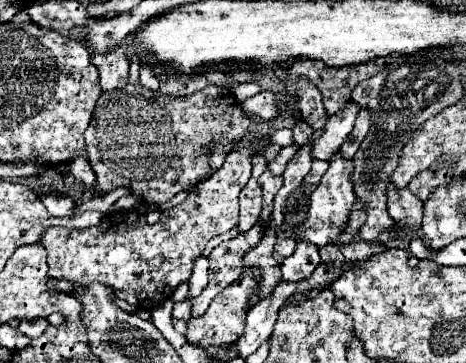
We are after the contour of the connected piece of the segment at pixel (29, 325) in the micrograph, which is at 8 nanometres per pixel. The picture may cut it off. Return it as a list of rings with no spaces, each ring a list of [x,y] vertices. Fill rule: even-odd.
[[[42,318],[42,320],[22,320],[20,326],[18,326],[18,330],[24,332],[26,336],[30,336],[30,338],[42,336],[42,332],[46,328],[48,328],[48,320],[46,318]]]

